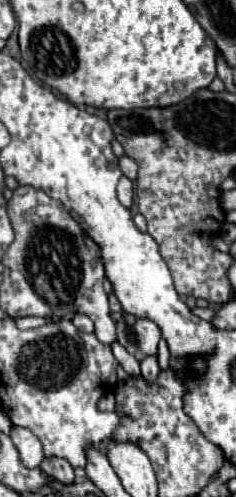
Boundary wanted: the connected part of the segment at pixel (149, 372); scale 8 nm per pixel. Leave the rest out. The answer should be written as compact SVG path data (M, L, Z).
M148 356L144 362L142 362L142 378L152 384L160 374L160 368L158 368L158 362L156 362L156 356Z

